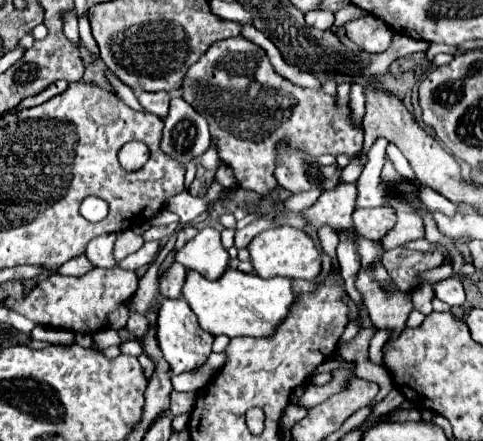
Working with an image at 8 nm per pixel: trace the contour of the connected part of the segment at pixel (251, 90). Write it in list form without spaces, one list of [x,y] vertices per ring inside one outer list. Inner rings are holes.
[[[242,36],[226,38],[212,44],[212,48],[208,48],[208,52],[188,68],[188,72],[182,78],[180,92],[182,92],[182,98],[188,104],[196,106],[196,110],[200,110],[200,114],[208,120],[218,156],[220,160],[224,160],[226,166],[234,170],[236,184],[240,188],[254,190],[262,196],[268,196],[278,186],[274,170],[276,170],[276,158],[278,158],[278,142],[282,142],[284,138],[292,150],[304,152],[308,156],[322,156],[322,154],[352,156],[362,150],[364,130],[354,122],[354,116],[350,112],[350,84],[338,86],[336,104],[324,92],[292,86],[292,82],[280,78],[274,72],[266,52]]]

